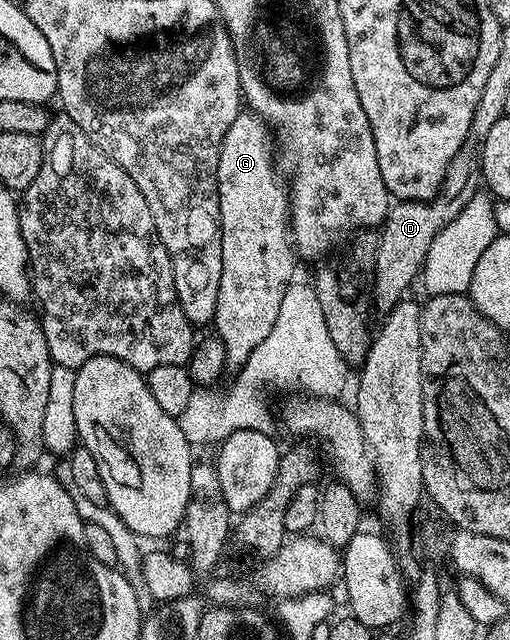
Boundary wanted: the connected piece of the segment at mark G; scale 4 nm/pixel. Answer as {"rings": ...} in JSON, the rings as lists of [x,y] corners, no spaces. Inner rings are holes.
{"rings":[[[242,110],[235,118],[235,122],[231,122],[217,159],[223,274],[219,278],[219,302],[215,302],[212,327],[216,336],[223,342],[225,367],[233,374],[240,372],[247,358],[255,350],[255,346],[259,346],[259,342],[263,342],[263,338],[271,334],[271,326],[275,326],[275,318],[279,318],[283,294],[287,294],[287,286],[295,280],[293,276],[295,249],[289,227],[290,195],[290,189],[279,175],[279,168],[275,163],[275,140],[269,125],[260,120],[255,113]]]}

